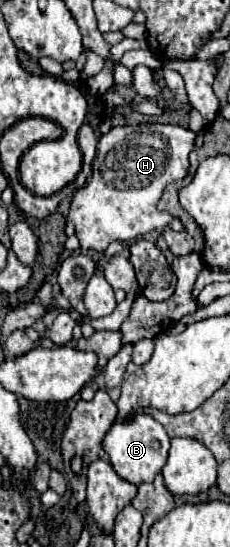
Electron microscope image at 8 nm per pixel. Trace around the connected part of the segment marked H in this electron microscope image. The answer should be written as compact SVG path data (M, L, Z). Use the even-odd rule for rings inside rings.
M150 123L122 125L122 127L118 125L118 127L112 127L106 135L102 135L96 147L96 159L92 163L94 173L88 179L88 183L74 193L70 203L70 213L68 213L68 223L72 223L76 229L80 249L102 253L116 239L130 243L132 239L138 239L154 229L162 231L166 225L170 225L174 217L158 211L156 203L162 191L170 183L186 177L190 167L188 153L194 149L194 141L196 141L194 131L180 125L160 125L160 123L154 123L154 127Z

